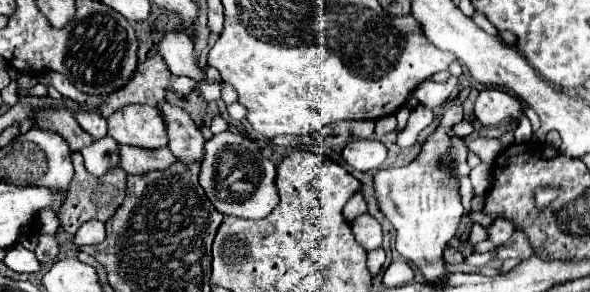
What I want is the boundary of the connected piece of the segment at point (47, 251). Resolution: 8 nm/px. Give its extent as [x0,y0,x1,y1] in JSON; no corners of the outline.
[36,235,58,263]

